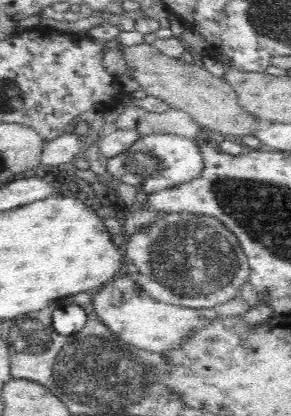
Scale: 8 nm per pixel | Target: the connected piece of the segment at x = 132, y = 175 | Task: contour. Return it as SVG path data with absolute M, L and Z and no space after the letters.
M146 135L127 151L106 161L108 173L114 179L147 195L193 181L200 177L203 156L196 142L178 135Z

